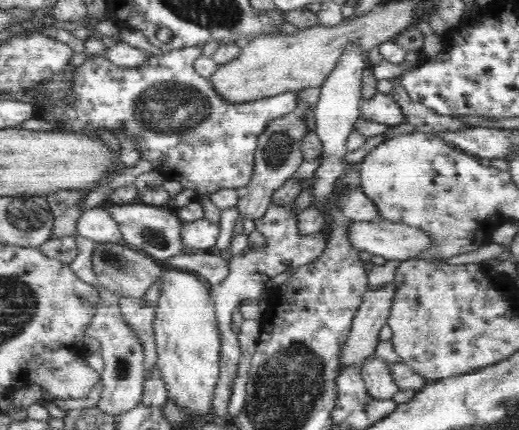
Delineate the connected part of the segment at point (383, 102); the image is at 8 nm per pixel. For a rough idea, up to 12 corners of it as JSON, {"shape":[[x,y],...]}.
{"shape":[[378,91],[361,99],[359,118],[405,123],[401,106]]}

